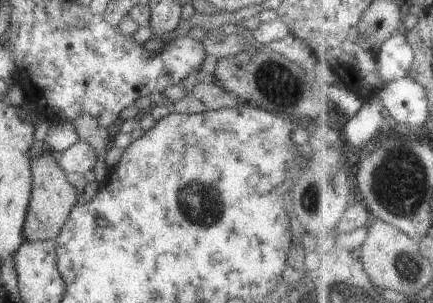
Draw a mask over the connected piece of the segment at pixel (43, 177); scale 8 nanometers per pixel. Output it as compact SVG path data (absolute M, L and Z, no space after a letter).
M46 148L38 155L31 157L31 196L26 208L23 223L23 239L26 241L54 240L60 233L70 209L76 203L74 187L66 180L65 171L58 165L53 152Z

